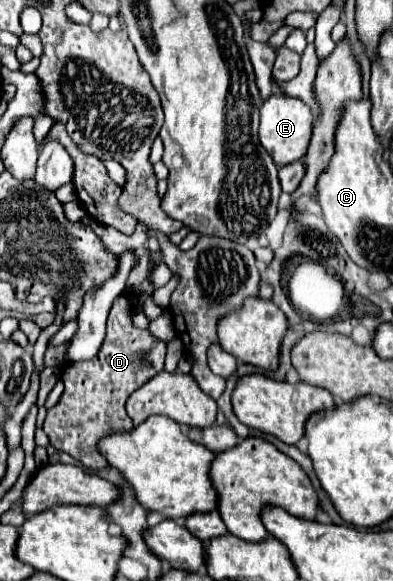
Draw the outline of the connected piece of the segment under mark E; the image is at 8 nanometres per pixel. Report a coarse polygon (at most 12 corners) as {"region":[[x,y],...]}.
{"region":[[272,94],[260,108],[260,142],[278,166],[306,154],[312,112]]}

